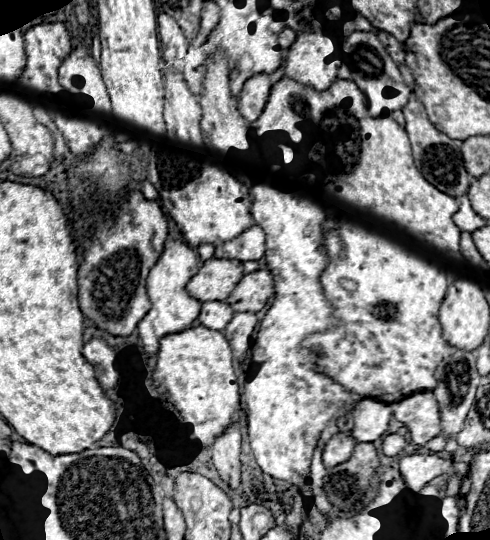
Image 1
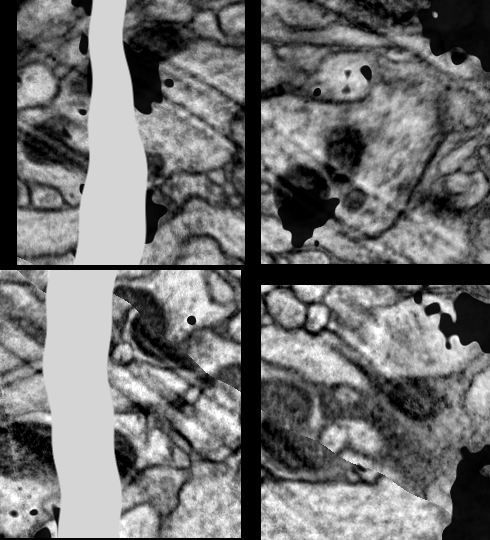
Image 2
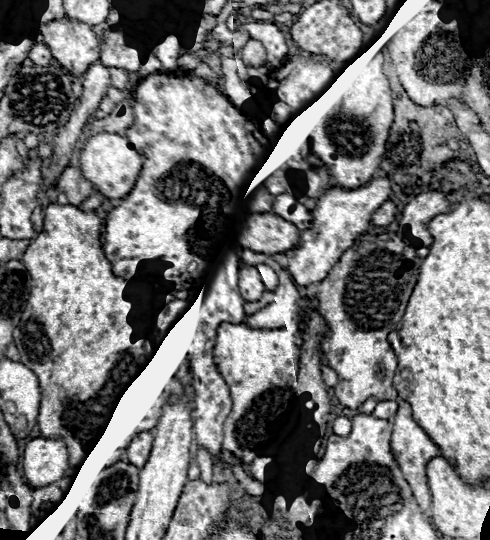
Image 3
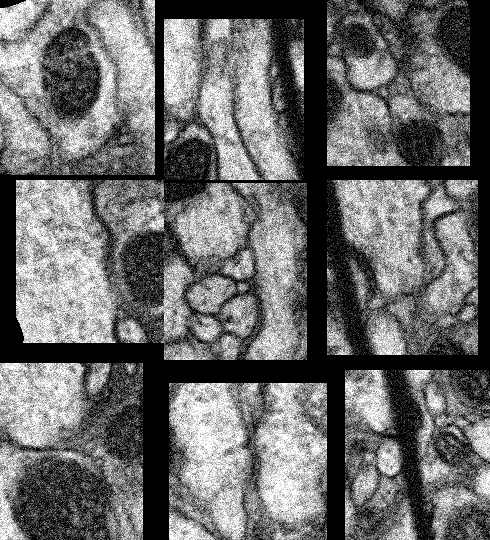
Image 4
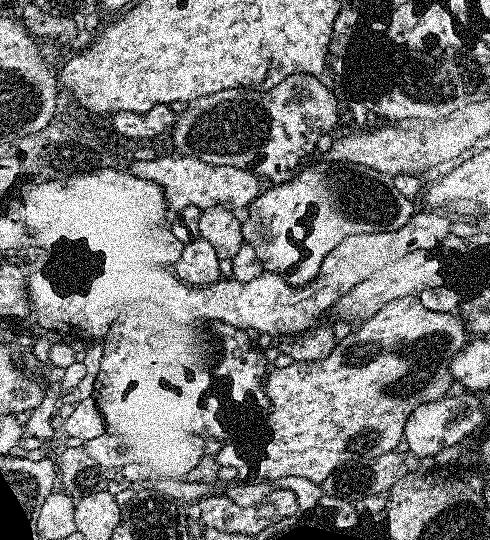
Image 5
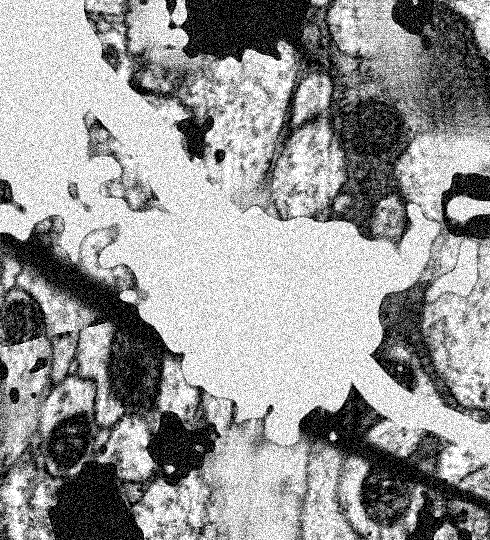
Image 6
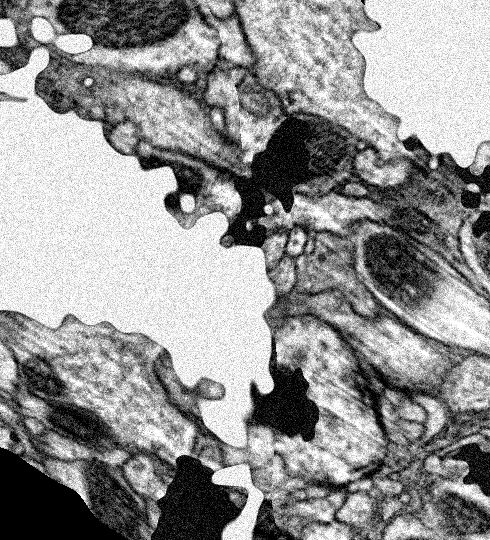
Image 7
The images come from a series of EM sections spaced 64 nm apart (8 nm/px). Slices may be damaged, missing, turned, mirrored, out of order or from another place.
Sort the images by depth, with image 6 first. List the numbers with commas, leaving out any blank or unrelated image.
6, 1, 4, 5, 2, 3, 7

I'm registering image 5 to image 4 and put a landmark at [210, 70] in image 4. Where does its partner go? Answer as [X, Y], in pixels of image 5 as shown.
[462, 226]

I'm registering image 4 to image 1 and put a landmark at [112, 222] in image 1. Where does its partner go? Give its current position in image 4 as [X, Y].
[141, 210]

